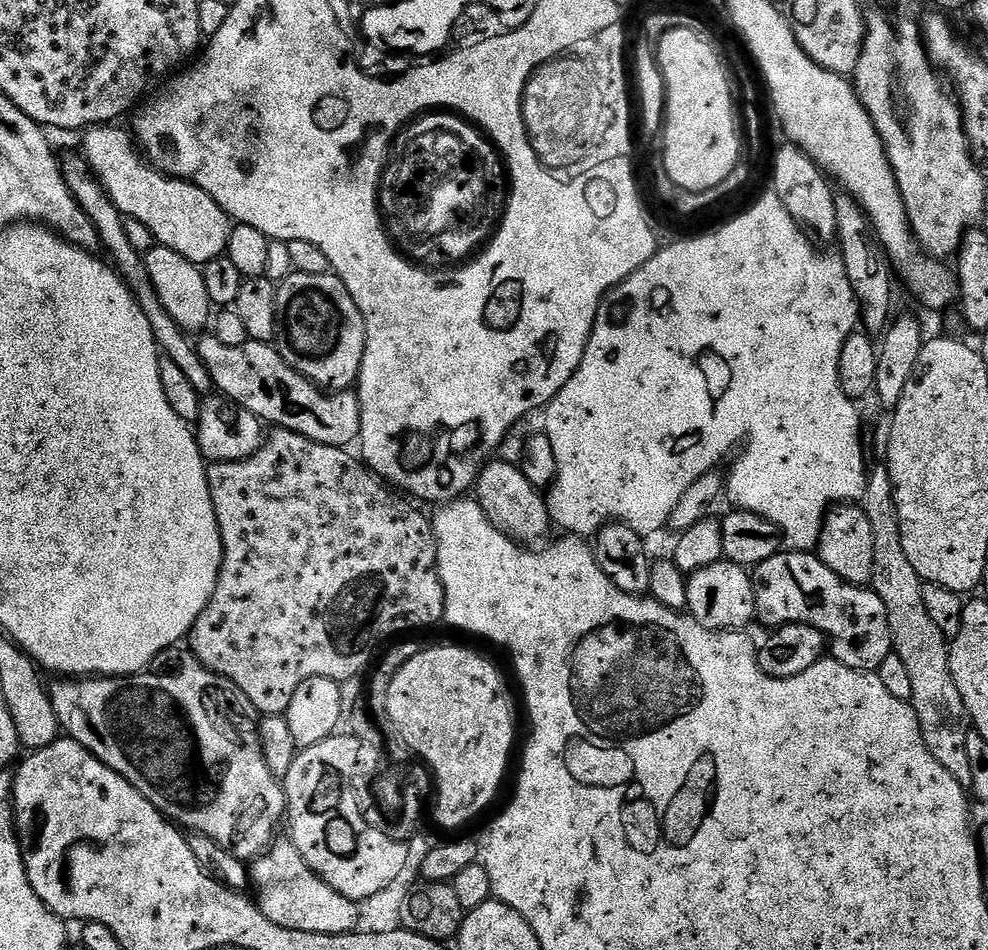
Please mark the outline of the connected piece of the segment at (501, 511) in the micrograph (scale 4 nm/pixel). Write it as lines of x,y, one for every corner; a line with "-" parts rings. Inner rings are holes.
497,458
489,459
476,479
474,499
480,504
488,521
521,546
539,545
548,528
553,527
545,497
534,485
526,482
526,474
522,474
517,465
507,464

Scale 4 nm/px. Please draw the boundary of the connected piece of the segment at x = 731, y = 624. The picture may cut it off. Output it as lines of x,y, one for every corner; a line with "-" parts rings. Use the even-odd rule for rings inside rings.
729,560
714,562
714,566
702,566
702,570
691,573
687,577
686,598
688,599
687,615
692,616
704,628
715,632
738,632
747,629
748,623
756,620
756,599
754,598
754,586
749,569
741,564
735,564

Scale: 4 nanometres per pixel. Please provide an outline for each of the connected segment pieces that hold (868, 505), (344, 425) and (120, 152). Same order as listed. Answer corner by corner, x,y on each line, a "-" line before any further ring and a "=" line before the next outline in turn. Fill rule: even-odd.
880,462
877,468
873,467
869,471
862,507
874,532
873,576
870,587
886,606
894,654
902,658
906,671
910,673
910,703
918,714
922,742
926,750
930,750
930,754
938,758
938,763
947,772
954,774
959,784
968,786
970,761
966,755
966,738
970,731
970,721
966,714
966,702
962,702
962,694
958,694
958,686
954,686
954,678
950,674
949,641
942,630
934,626
930,614
926,614
920,575
918,570
914,570
914,566
910,566
906,550
902,550
894,486
890,482
887,463
=
215,334
201,335
199,340
198,351
206,370
210,370
210,378
215,391
219,395
227,396
238,406
250,410
250,414
254,414
265,425
285,428
291,432
297,432
300,436
310,438
314,442
335,448
347,449
359,441
360,398
355,391
345,390
329,395
327,391
317,388
311,380
301,376
289,361
281,358
280,353
271,343
263,340
249,340
242,346
222,346
222,342
218,342
=
93,126
87,129
83,133
82,155
88,161
88,167
94,173
95,179
100,181
108,197
120,211
120,215
129,220
142,222
142,226
146,226
146,230
154,234
159,247
182,254
182,258
186,258
194,265
203,266
206,262
225,255
228,251
228,236
233,230
233,225
229,216
218,206
218,202
214,202
214,198
210,198
206,190
186,180
173,180
172,177
159,172
157,168
151,167
147,159
134,147
133,133
123,132
116,127
120,126

